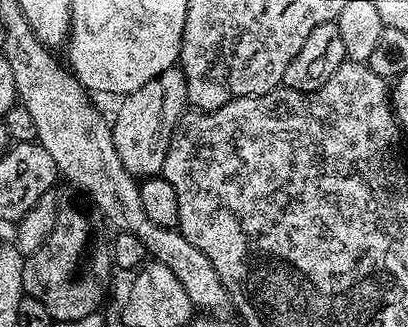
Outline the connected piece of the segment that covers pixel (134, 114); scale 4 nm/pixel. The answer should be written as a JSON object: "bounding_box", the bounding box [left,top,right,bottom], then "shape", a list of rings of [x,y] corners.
{"bounding_box":[111,67,189,179],"shape":[[[173,67],[162,71],[162,75],[150,79],[150,83],[142,83],[138,91],[127,94],[121,101],[124,102],[111,126],[114,151],[122,167],[137,179],[163,174],[172,133],[189,108],[184,70]]]}

